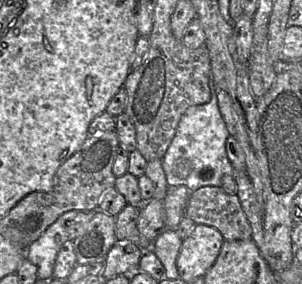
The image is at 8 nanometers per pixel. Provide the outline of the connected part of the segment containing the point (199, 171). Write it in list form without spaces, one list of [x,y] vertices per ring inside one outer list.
[[[211,74],[209,88],[211,92],[209,102],[190,106],[185,110],[176,128],[175,136],[161,159],[169,188],[183,185],[193,192],[205,186],[221,187],[221,179],[224,175],[234,177],[235,170],[226,154],[229,132],[218,108],[216,87]]]

